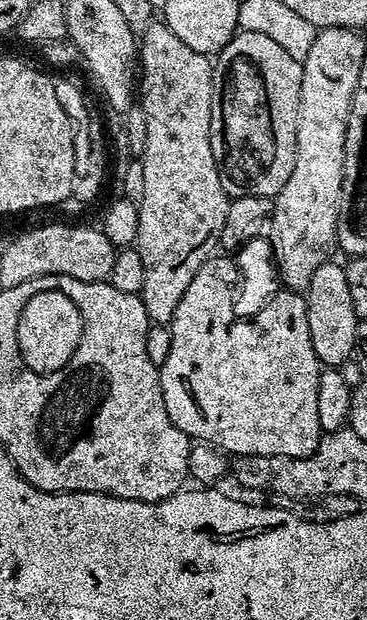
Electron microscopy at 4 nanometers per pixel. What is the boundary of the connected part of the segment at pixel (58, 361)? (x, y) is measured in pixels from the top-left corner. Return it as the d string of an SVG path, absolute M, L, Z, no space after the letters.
M56 290L39 292L26 303L18 321L18 347L23 362L36 374L52 374L68 365L81 341L84 321L73 300Z

